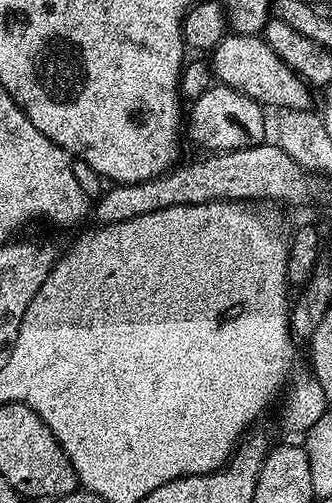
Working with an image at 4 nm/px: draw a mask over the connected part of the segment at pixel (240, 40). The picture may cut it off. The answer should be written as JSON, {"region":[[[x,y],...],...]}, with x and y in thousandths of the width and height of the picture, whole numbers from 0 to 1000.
{"region":[[[696,66],[672,76],[669,85],[633,99],[630,127],[645,159],[663,169],[750,189],[750,197],[780,203],[795,213],[831,209],[840,221],[934,219],[940,171],[910,161],[895,147],[807,91],[789,72],[714,70]]]}

